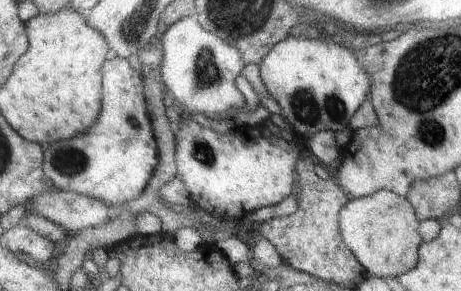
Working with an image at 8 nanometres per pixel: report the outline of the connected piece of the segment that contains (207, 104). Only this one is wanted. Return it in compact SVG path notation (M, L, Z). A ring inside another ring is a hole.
M184 17L176 21L164 33L164 60L162 80L176 102L182 104L180 112L202 112L209 118L222 119L228 110L244 108L246 100L236 86L236 78L243 74L245 58L236 47L230 46L217 34L208 32L194 17Z

